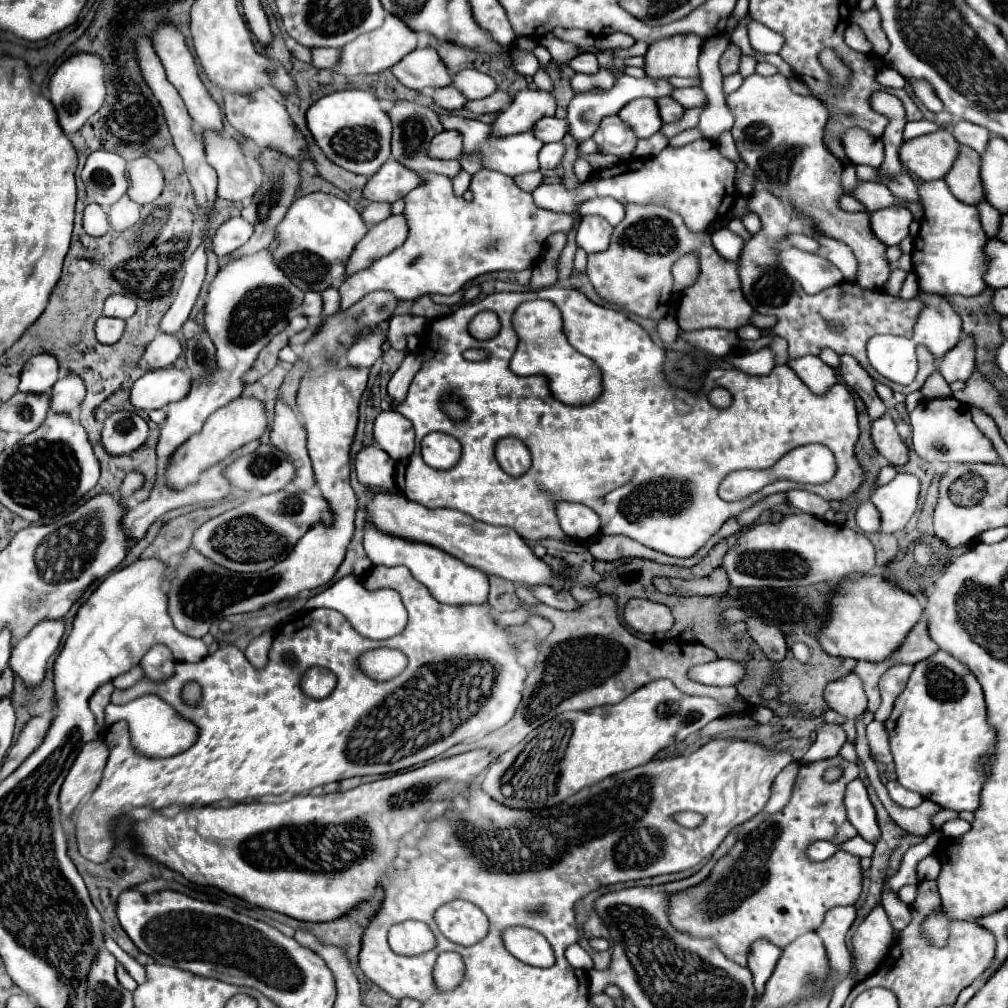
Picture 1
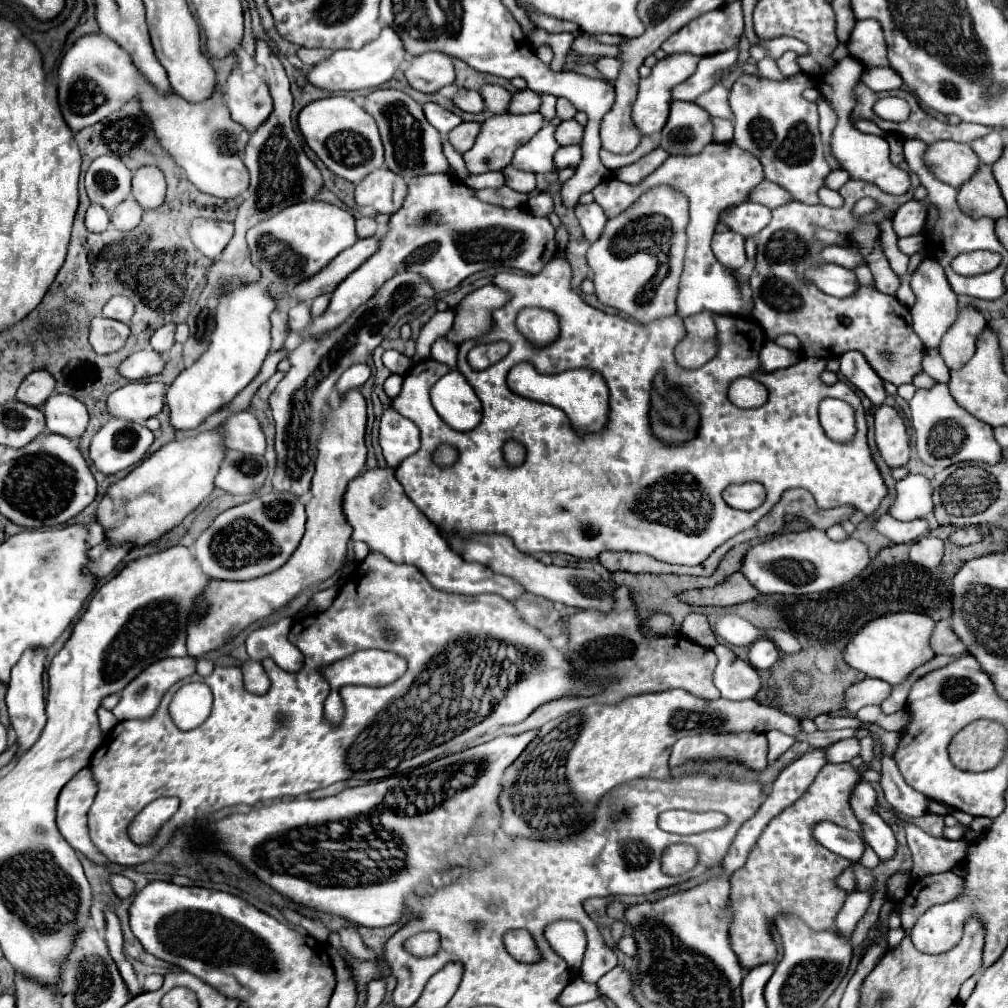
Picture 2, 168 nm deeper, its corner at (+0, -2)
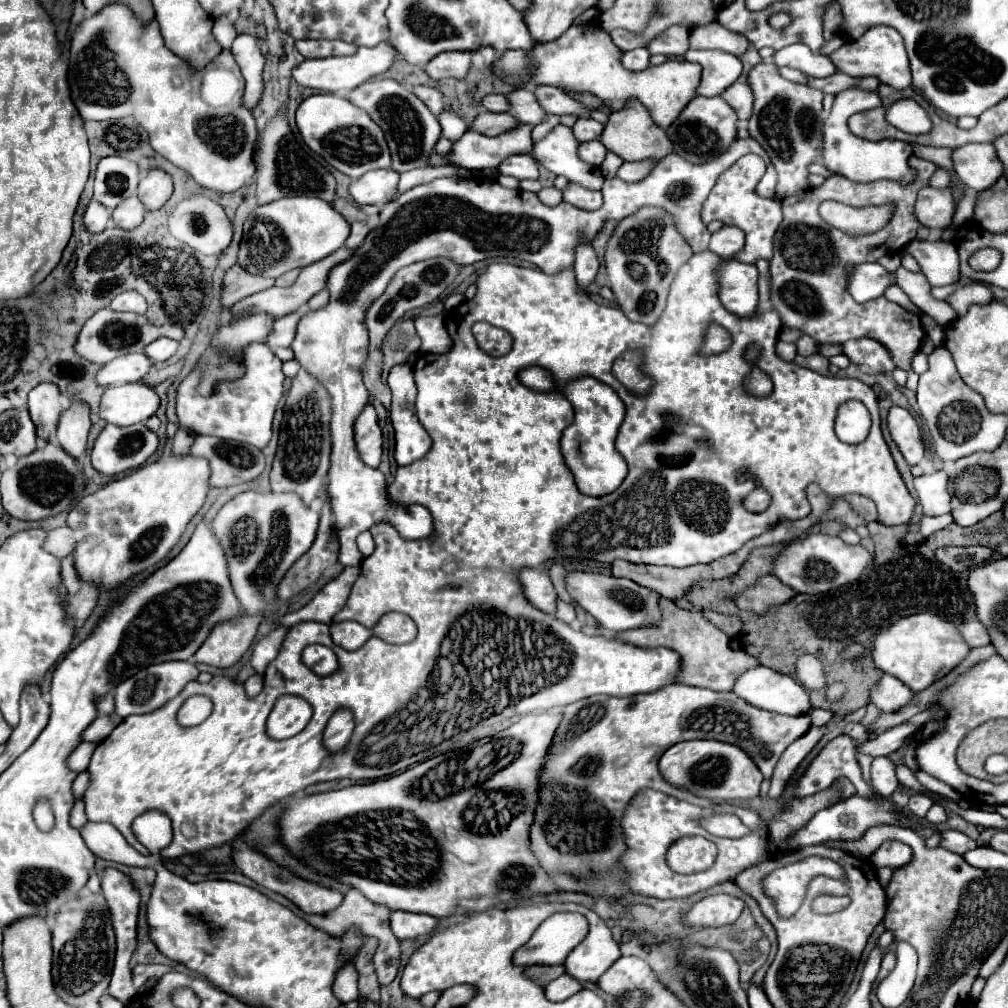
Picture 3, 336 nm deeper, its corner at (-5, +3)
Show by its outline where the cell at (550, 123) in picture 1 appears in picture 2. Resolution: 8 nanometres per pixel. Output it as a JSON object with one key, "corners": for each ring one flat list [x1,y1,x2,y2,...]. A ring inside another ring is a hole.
{"corners":[[574,119,562,121,556,129,556,141,560,145,576,145,582,141,582,135,584,135,584,127]]}

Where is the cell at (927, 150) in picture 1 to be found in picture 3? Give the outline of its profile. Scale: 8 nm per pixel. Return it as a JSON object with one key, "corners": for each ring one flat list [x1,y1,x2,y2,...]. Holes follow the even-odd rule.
{"corners":[[989,142,963,144,961,148,953,150,951,158,953,170,959,176,959,180,975,192,989,188,1003,174,1003,164,995,154,995,146]]}

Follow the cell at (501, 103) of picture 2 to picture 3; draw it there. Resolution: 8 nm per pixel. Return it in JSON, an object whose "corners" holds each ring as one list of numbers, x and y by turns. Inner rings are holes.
{"corners":[[515,88,511,94,507,94,509,100,509,114,525,124,539,124,545,120,545,112,537,104,537,98,527,88]]}

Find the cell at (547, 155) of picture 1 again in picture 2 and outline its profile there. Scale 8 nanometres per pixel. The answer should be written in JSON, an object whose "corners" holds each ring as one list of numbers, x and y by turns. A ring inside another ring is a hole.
{"corners":[[570,145,570,147,560,147,556,153,556,165,558,169,564,167,578,167,578,163,582,161,582,147,580,145]]}

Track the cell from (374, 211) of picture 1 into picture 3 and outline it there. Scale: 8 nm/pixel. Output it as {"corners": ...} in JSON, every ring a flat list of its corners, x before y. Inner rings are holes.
{"corners":[[353,222,353,224,351,224,351,236,347,238,345,246,347,246,347,248,357,248,357,246,361,246,367,234,369,234,369,226,367,226,365,222]]}

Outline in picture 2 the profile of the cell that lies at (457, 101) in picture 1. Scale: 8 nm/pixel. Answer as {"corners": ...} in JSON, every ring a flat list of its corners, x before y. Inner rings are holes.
{"corners":[[460,89,452,101,454,101,456,107,460,107,466,113,482,113,486,109,484,107,484,99,482,99,482,95,478,91]]}

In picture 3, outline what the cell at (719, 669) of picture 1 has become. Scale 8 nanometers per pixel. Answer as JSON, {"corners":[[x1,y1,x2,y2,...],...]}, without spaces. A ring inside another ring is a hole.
{"corners":[[765,666,743,672,735,680,733,692,757,708,779,714,801,716,811,710,809,692,797,680]]}

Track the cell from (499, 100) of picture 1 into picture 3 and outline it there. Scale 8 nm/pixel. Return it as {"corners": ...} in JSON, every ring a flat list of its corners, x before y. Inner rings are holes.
{"corners":[[535,86,533,94,537,96,537,100,541,102,541,108,545,108,545,112,549,114,575,114,575,116,589,116,589,110,573,100,571,96,567,96,563,90,555,88,555,86]]}

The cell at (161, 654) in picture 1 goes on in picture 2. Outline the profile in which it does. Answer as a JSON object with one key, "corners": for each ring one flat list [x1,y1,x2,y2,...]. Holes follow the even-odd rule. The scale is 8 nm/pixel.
{"corners":[[182,657,182,659,164,659,164,661,156,661,154,665,150,665,148,669,144,669,136,679,132,679,128,683,128,687,120,693,120,701,118,705,112,709,114,717,118,721,126,721,126,719,144,719,144,717,150,717,158,705,160,705,160,699,162,695,180,679,192,675,196,671,196,659,192,657]]}

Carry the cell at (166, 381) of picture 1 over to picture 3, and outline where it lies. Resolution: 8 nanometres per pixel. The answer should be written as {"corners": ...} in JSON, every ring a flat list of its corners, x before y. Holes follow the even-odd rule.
{"corners":[[121,384,107,388,101,398,101,416,115,426,131,426,147,420,159,408,159,394,145,384]]}

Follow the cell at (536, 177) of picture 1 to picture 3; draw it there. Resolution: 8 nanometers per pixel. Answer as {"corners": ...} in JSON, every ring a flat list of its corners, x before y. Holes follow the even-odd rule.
{"corners":[[531,154,509,156,505,162,499,164,499,172,505,176,513,176,517,180,537,180,537,160]]}

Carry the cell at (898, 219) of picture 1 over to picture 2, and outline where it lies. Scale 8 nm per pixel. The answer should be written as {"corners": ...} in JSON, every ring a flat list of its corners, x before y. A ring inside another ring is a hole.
{"corners":[[908,201,904,203,896,217,892,219,892,225,896,229,896,235,898,237,908,237,908,235,918,235,922,229,924,229,924,223,926,223,926,215,928,215,928,209,922,201]]}

